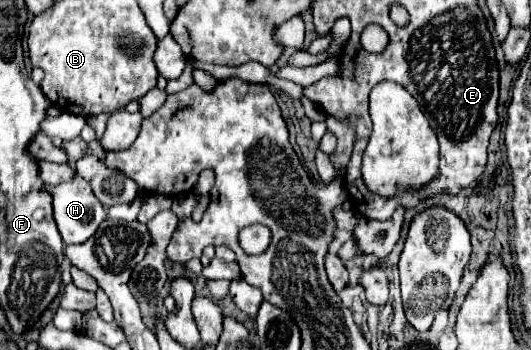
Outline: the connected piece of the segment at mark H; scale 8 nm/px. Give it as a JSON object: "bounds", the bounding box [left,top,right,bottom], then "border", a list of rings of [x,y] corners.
{"bounds":[47,177,107,245],"border":[[[81,177],[57,187],[47,185],[47,189],[53,195],[53,217],[65,245],[87,241],[107,217],[105,207]]]}

